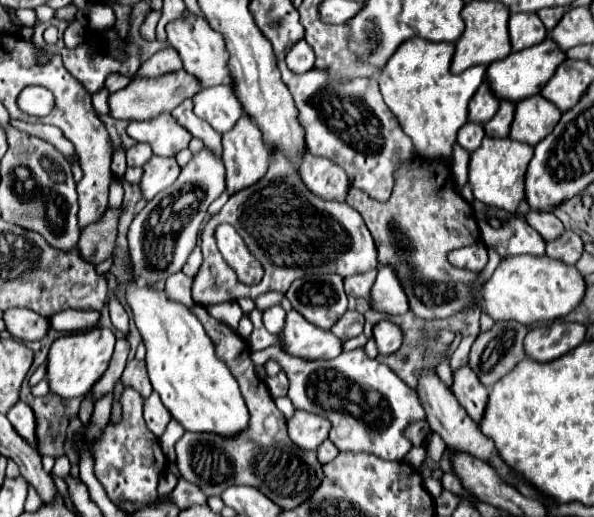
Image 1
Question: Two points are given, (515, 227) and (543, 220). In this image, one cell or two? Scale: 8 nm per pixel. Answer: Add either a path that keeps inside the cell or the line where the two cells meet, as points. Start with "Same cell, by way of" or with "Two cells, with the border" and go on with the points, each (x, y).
Two cells, with the border (524, 217), (524, 220), (533, 229), (535, 229), (535, 231), (539, 233), (541, 237), (544, 237), (546, 242)

